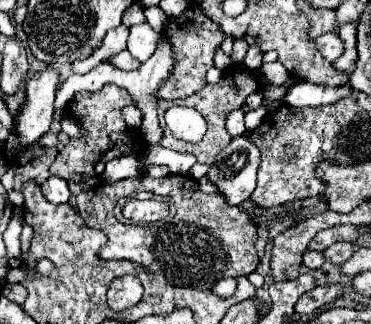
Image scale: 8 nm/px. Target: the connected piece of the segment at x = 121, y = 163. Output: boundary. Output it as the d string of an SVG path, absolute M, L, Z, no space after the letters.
M122 156L115 158L106 164L105 170L102 173L103 182L111 184L123 178L135 178L139 176L139 160L135 156Z

